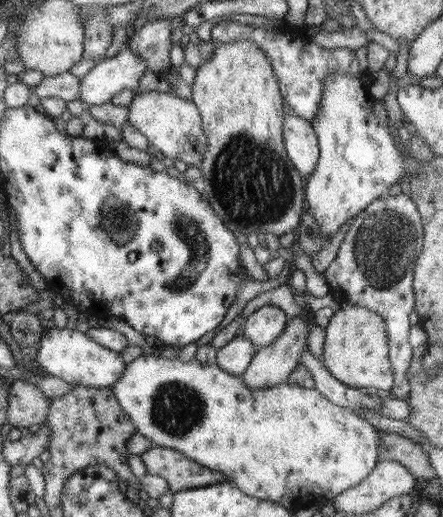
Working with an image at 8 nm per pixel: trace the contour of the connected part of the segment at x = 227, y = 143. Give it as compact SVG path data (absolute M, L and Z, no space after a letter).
M250 40L218 45L213 54L212 60L196 70L195 82L191 86L191 102L200 113L201 128L208 146L200 165L204 184L201 195L232 231L257 234L264 241L273 243L282 234L297 228L305 200L301 175L284 148L284 102L279 85L264 52Z

